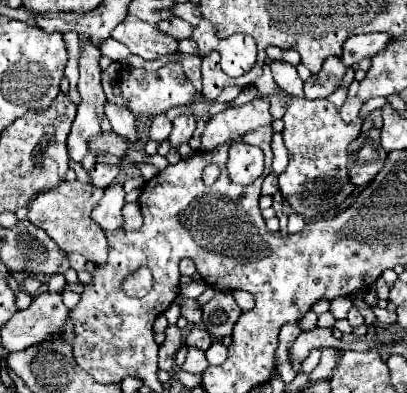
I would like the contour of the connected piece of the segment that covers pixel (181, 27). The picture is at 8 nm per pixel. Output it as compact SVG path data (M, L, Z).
M173 16L171 20L163 20L157 24L157 30L167 34L167 36L173 36L175 40L183 40L183 38L191 38L193 34L193 26L177 16Z

